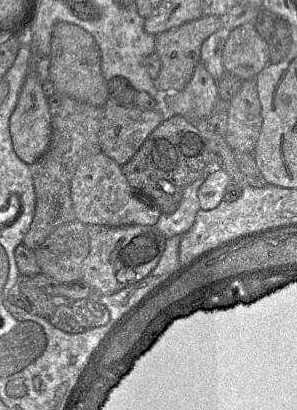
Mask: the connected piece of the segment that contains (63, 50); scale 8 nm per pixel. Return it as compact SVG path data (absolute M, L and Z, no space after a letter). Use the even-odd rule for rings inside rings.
M58 22L53 28L49 79L56 92L87 104L103 107L110 99L108 81L101 71L101 52L97 42L88 31L69 22Z

